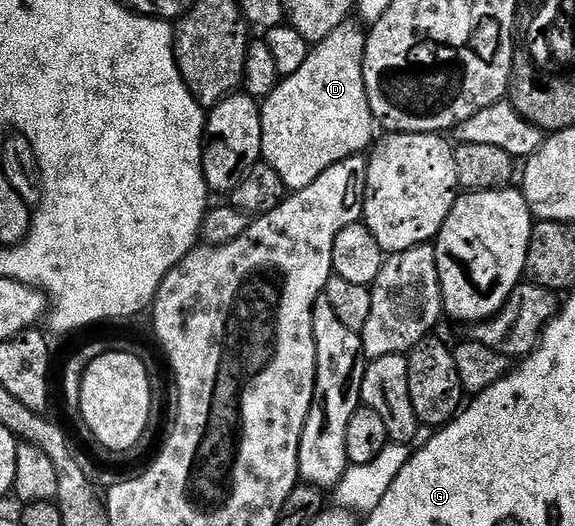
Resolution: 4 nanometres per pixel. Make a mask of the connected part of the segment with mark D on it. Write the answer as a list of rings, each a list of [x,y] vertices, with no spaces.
[[[353,21],[340,23],[322,43],[310,50],[299,73],[284,76],[275,93],[260,104],[261,159],[271,169],[275,169],[275,173],[279,173],[283,185],[290,192],[296,193],[311,185],[331,165],[349,159],[352,155],[368,152],[374,142],[375,120],[367,101],[363,77],[366,38],[366,32],[361,32]]]

